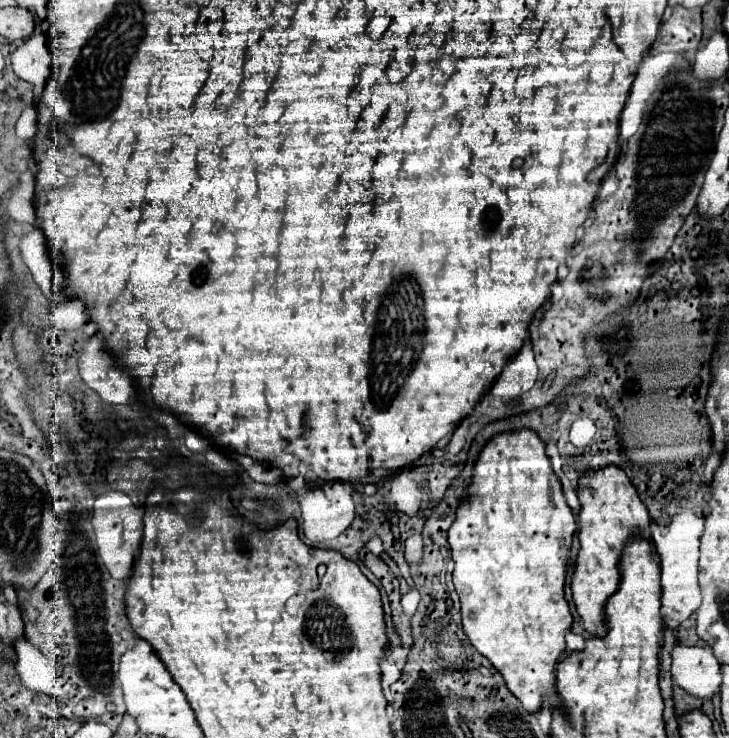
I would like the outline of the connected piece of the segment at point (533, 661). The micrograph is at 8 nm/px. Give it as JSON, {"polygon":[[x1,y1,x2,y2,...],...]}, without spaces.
{"polygon":[[531,428,495,434,483,446,467,496,457,506,457,518,449,528,453,552,453,584,461,600,463,630,469,642,503,674,507,688,521,700,527,712,535,712,549,696,551,706,559,706,555,694,555,664,565,650,565,630,573,616,563,596,565,566,569,562,571,538,577,530,575,514,569,508,561,482,551,468,545,444]]}

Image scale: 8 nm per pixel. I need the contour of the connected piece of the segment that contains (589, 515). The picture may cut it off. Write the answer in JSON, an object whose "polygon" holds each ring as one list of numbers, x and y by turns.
{"polygon":[[603,466,595,472,587,470,579,478,579,552,573,564,571,590,577,614,585,622,585,630,593,636,605,634,603,606,619,584,619,554,631,534,651,538,649,514,627,474,617,466]]}

